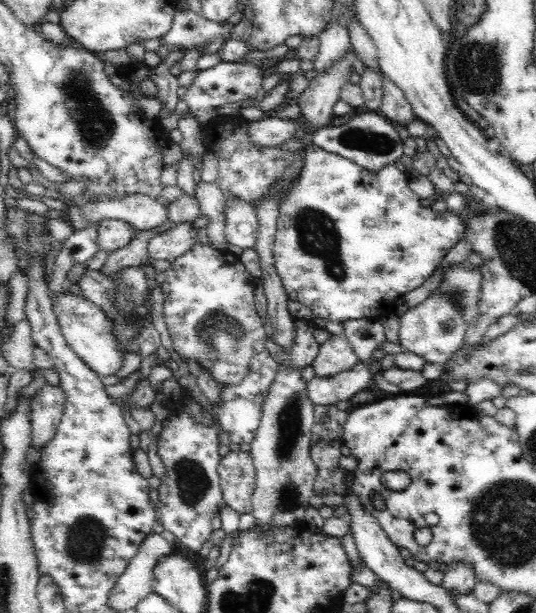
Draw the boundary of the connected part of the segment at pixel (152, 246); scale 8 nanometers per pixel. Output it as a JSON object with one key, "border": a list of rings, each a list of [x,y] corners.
{"border":[[[183,222],[171,227],[166,233],[151,238],[148,246],[149,257],[153,260],[175,261],[199,244],[196,240],[198,229],[192,223]]]}

